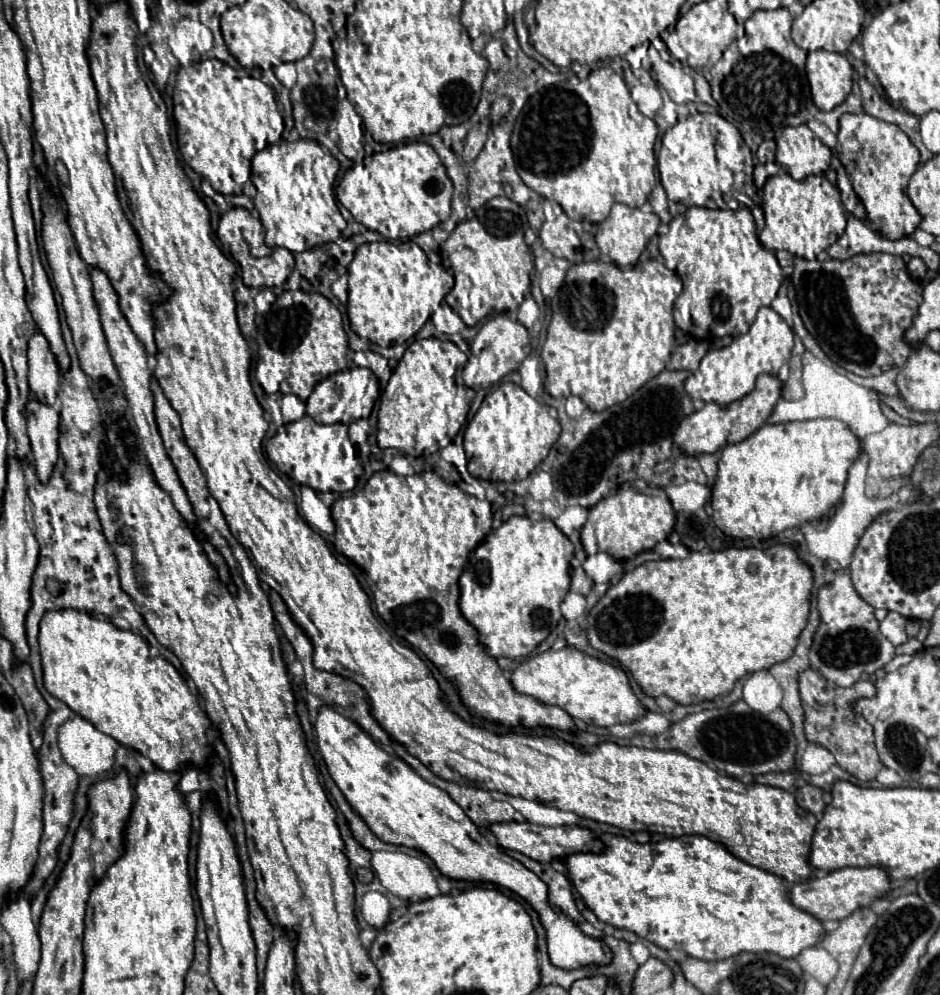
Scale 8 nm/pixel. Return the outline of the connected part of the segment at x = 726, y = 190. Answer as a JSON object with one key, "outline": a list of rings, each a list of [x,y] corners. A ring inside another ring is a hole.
{"outline":[[[695,113],[679,121],[663,135],[663,147],[657,157],[659,179],[667,197],[687,207],[699,205],[709,209],[753,207],[753,159],[735,125],[715,113]],[[739,193],[745,195],[745,201]]]}

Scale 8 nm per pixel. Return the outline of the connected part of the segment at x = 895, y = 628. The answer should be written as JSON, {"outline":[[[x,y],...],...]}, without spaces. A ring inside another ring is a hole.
{"outline":[[[889,611],[887,617],[881,621],[879,629],[881,633],[893,643],[893,645],[903,645],[907,641],[907,633],[905,633],[905,617],[895,613],[895,611]]]}

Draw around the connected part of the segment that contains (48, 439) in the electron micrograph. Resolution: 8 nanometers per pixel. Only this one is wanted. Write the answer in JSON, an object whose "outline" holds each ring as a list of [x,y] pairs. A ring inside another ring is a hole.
{"outline":[[[31,399],[27,403],[27,435],[31,439],[33,465],[41,483],[47,483],[59,457],[59,415],[53,407]]]}

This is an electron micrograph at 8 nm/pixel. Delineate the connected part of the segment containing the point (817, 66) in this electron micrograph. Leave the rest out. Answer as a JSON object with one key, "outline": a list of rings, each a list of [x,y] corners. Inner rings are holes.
{"outline":[[[819,49],[807,55],[807,79],[815,105],[831,111],[849,95],[853,67],[845,55]]]}

